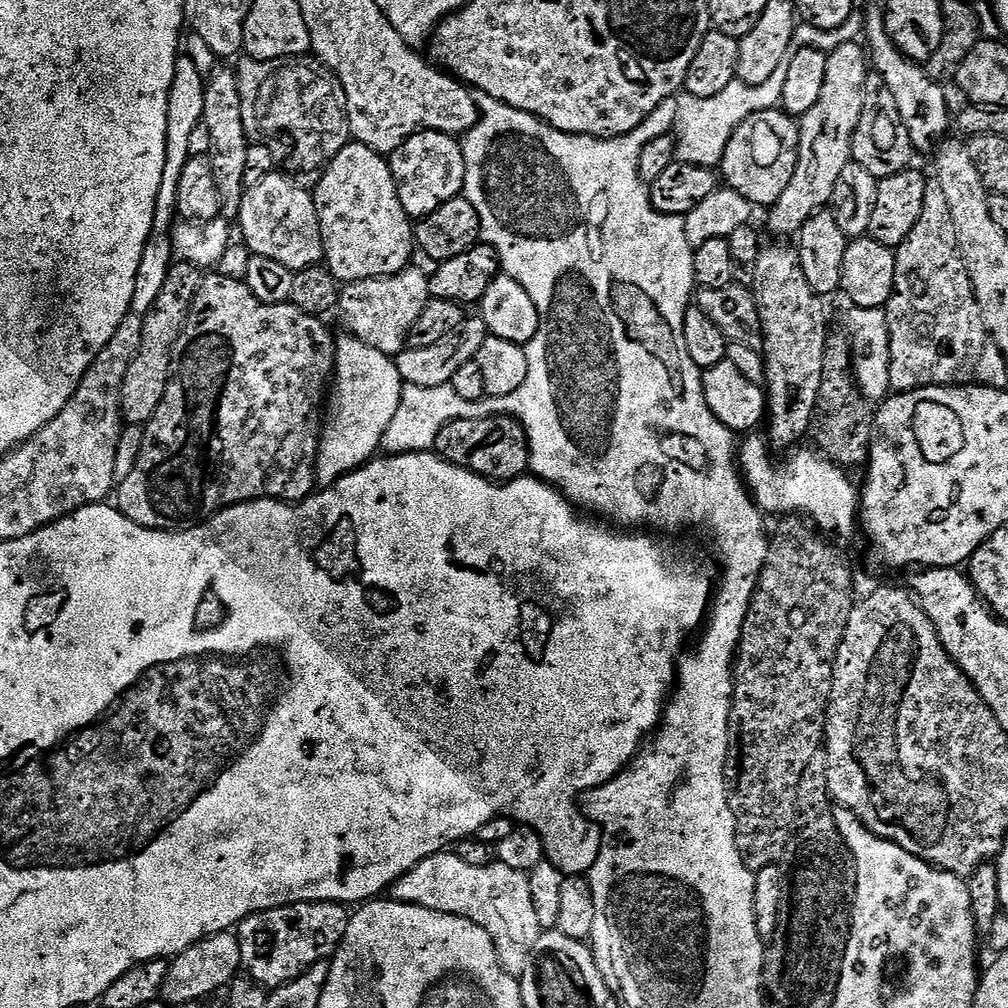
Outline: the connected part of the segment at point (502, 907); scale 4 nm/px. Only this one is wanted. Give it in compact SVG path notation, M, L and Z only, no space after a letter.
M445 850L418 862L414 870L392 885L390 896L403 904L454 914L482 926L492 935L502 966L511 976L522 978L532 968L536 943L542 935L528 877L529 873L512 870L499 862L472 866L455 851Z

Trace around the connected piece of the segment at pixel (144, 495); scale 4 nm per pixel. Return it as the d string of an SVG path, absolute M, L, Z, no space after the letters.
M243 279L239 280L216 280L208 288L208 317L200 324L200 333L196 336L196 341L192 344L192 353L189 354L188 360L184 360L180 364L180 381L171 383L168 387L164 401L158 406L154 417L154 425L156 424L156 444L152 444L145 450L140 458L140 462L133 466L128 472L128 477L123 477L122 483L115 489L114 504L119 508L125 516L129 516L132 521L143 528L158 528L161 530L172 530L177 526L195 526L203 521L209 520L210 517L221 512L223 508L232 508L235 504L248 504L252 500L279 500L281 502L299 502L307 500L309 496L317 491L318 481L316 479L316 463L320 458L320 438L322 435L322 412L320 416L320 407L324 404L324 395L329 395L330 385L334 380L336 370L336 354L338 351L338 340L332 337L332 332L323 323L325 322L319 316L312 316L308 312L303 312L301 308L296 307L295 303L268 304L266 301L258 298L248 287Z

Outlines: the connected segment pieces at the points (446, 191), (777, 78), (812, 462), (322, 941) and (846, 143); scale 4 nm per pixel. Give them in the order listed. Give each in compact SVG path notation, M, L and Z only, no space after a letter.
M425 130L409 138L401 148L391 153L392 173L398 181L398 195L409 217L427 218L446 202L457 199L468 180L470 161L463 143L455 135Z
M785 61L778 66L769 81L754 87L736 79L721 94L711 98L698 98L685 95L680 102L678 124L680 136L677 135L677 159L684 164L700 165L703 168L717 167L723 163L726 146L743 121L758 112L773 111L781 105L782 89L789 74L789 64Z
M748 440L745 444L743 441L738 452L742 476L754 493L755 503L763 511L765 508L768 512L780 512L778 514L805 512L821 528L821 533L841 532L844 536L850 535L852 527L858 524L858 488L848 481L849 473L816 450L793 451L789 455L793 456L785 464L775 464L768 457L769 445L765 444L760 440Z
M330 900L287 904L247 916L238 925L246 972L270 990L298 979L316 963L331 961L348 932L349 909Z
M842 44L829 53L828 81L822 98L818 100L818 106L799 121L800 167L792 184L786 188L786 194L771 205L769 212L772 213L768 216L769 226L780 236L792 236L795 232L797 235L817 212L827 209L832 195L834 200L841 187L844 171L853 163L852 139L866 115L864 91L868 88L868 72L870 76L869 53L857 44Z

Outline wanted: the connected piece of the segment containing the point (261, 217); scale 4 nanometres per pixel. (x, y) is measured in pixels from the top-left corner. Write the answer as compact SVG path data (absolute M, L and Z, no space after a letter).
M280 170L269 173L262 178L259 185L249 187L244 194L239 219L244 220L244 240L253 257L263 257L273 260L300 274L305 268L315 268L325 259L324 230L320 227L320 211L317 208L315 195L308 192L300 184L295 184L288 176L283 176Z

